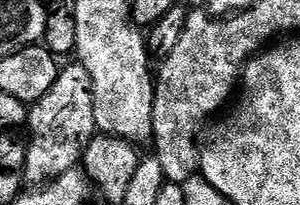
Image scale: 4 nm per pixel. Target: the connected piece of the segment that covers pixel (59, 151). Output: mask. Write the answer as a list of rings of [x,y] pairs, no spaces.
[[[78,63],[64,64],[57,75],[57,83],[53,83],[53,87],[49,87],[49,91],[30,106],[25,129],[31,132],[31,137],[26,138],[28,182],[46,183],[76,168],[82,162],[89,143],[97,136],[89,71]]]

